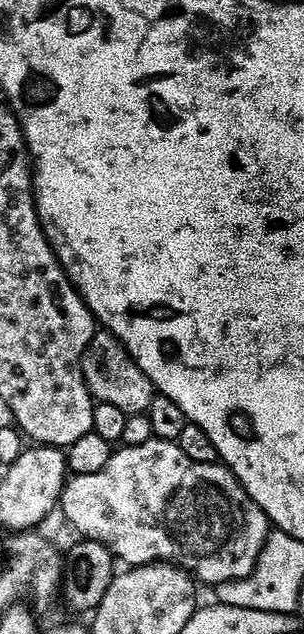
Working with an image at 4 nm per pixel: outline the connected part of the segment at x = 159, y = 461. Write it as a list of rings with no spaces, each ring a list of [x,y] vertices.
[[[155,437],[142,445],[134,445],[133,447],[121,446],[119,449],[113,450],[109,460],[106,461],[105,467],[96,473],[86,473],[85,475],[73,474],[64,484],[64,488],[60,494],[58,511],[59,514],[64,514],[65,521],[77,531],[77,536],[93,539],[102,545],[106,545],[112,550],[113,556],[115,556],[119,562],[121,559],[121,564],[175,563],[177,567],[183,567],[185,571],[195,576],[201,584],[204,582],[210,583],[210,585],[217,585],[222,582],[230,581],[231,579],[247,578],[254,569],[259,551],[263,547],[264,539],[267,538],[270,532],[270,520],[268,516],[265,515],[261,507],[257,507],[255,501],[244,492],[243,485],[232,476],[232,472],[229,471],[223,463],[219,461],[215,463],[190,461],[190,457],[186,457],[186,453],[182,453],[179,442],[171,439],[157,439]]]

